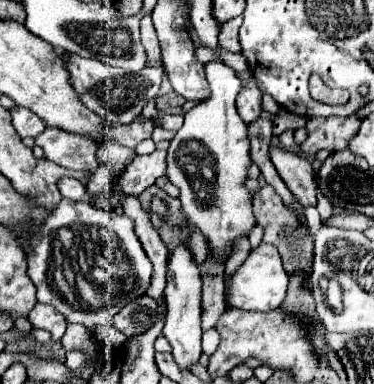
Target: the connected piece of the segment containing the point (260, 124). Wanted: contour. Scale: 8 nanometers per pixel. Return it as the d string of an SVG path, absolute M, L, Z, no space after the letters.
M260 116L252 124L248 124L248 138L250 138L250 160L254 164L258 164L266 184L270 184L282 196L286 206L294 208L302 218L304 208L298 206L298 202L294 200L290 190L286 190L286 184L282 184L282 178L278 176L278 172L274 170L274 164L270 162L268 148L270 148L270 140L272 140L272 118Z

